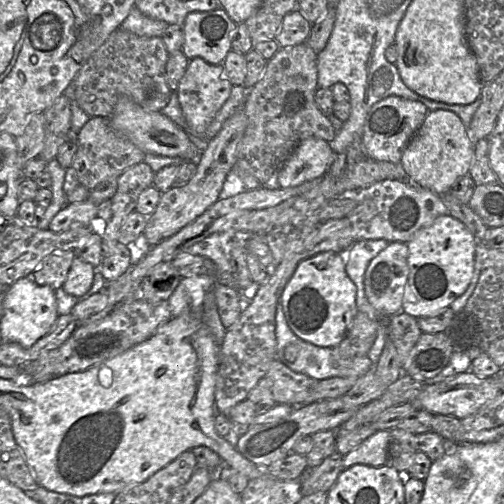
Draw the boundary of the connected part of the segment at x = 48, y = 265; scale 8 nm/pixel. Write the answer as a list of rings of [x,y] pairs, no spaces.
[[[73,250],[50,254],[31,274],[31,278],[38,285],[47,285],[57,290],[63,286],[74,257]]]

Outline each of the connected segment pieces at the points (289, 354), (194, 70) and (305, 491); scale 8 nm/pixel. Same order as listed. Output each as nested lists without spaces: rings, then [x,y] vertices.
[[[278,303],[276,308],[275,334],[276,358],[294,372],[305,374],[315,380],[324,380],[332,377],[361,377],[375,366],[368,356],[354,358],[348,366],[333,366],[333,349],[319,347],[299,338],[289,327],[280,303]]]
[[[200,57],[189,60],[176,93],[191,134],[204,134],[217,112],[229,98],[232,87],[232,83],[224,75],[222,64],[210,64]]]
[[[335,452],[319,466],[311,469],[307,467],[299,479],[302,496],[317,492],[328,493],[344,470],[342,457]]]

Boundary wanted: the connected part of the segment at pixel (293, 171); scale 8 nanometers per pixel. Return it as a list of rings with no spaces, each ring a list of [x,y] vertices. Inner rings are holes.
[[[319,138],[301,140],[277,173],[279,187],[296,187],[322,177],[334,155],[331,142]]]

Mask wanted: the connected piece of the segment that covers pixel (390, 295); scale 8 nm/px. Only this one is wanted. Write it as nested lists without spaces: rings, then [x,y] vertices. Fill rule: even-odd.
[[[390,242],[369,263],[364,275],[364,290],[377,311],[389,316],[402,311],[409,275],[407,256],[407,243]]]

